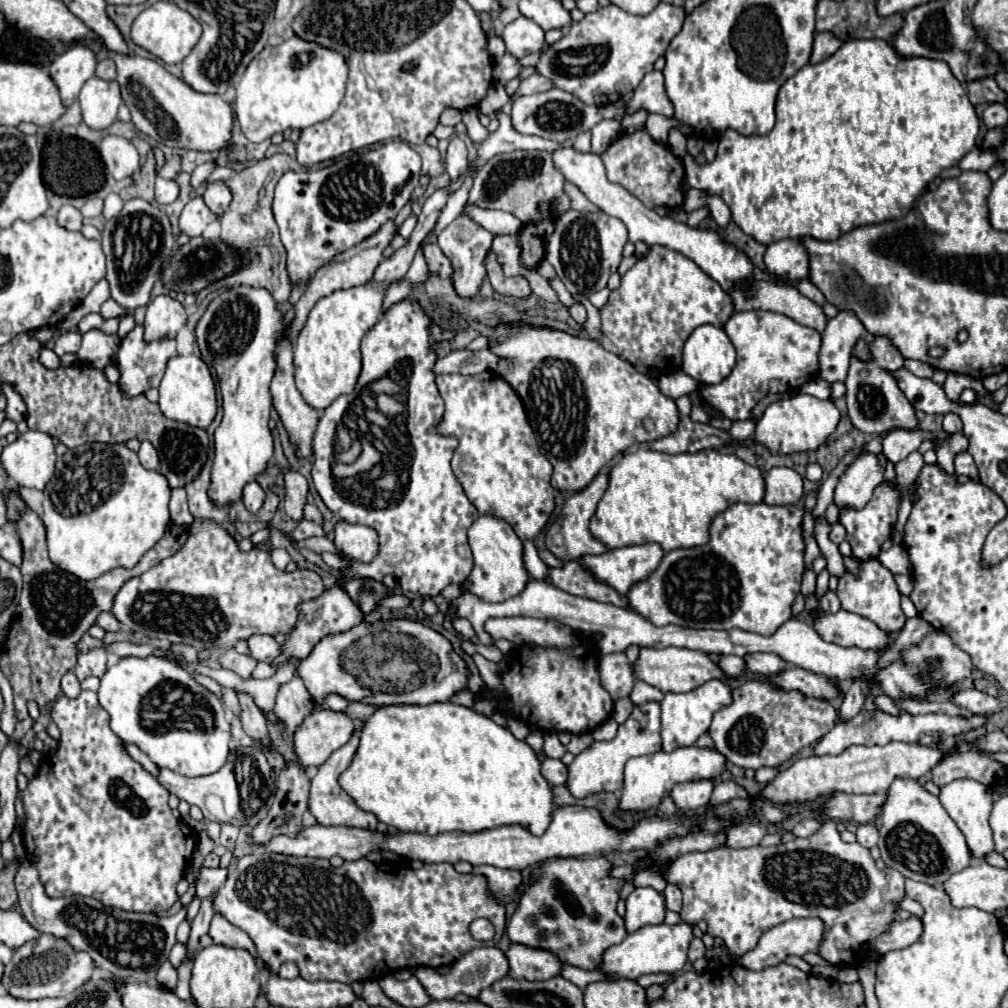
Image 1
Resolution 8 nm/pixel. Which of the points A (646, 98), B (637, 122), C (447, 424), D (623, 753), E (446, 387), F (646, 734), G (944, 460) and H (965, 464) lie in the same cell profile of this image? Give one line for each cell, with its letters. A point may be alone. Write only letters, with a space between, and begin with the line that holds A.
A
B
C E
D F
G
H

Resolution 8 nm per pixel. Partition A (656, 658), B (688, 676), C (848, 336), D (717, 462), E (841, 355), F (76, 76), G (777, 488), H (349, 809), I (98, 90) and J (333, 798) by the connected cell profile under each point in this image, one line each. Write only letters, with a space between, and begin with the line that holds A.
A B
C E
D
F
G
H J
I

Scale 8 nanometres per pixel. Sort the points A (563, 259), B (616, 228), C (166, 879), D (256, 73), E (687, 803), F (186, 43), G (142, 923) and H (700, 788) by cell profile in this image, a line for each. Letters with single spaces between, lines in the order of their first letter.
A B
C
D
E H
F
G

